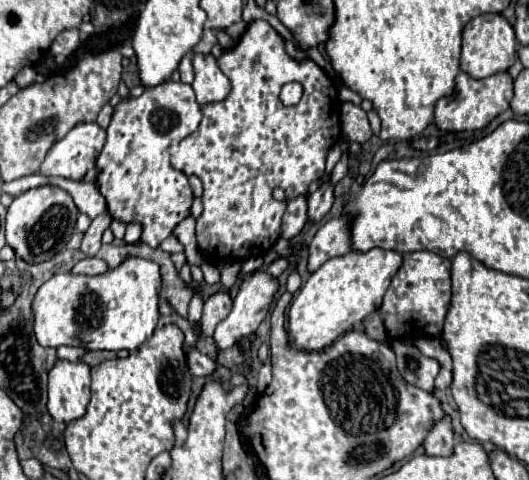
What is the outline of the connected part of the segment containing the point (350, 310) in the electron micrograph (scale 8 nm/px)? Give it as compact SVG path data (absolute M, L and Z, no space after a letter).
M371 249L367 253L349 251L343 257L333 257L323 263L315 273L311 273L309 281L297 291L289 305L289 335L299 349L305 351L321 351L353 329L363 317L373 313L391 283L391 277L399 271L403 257L397 251Z

